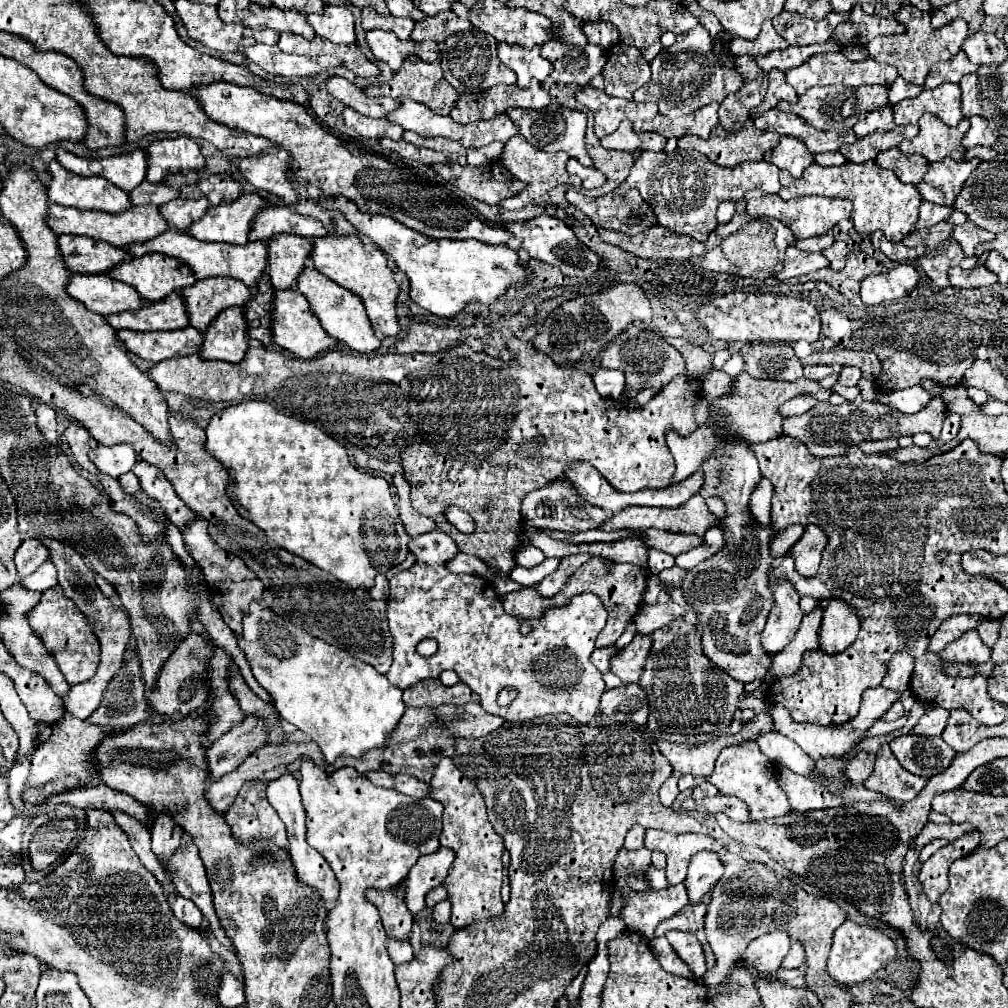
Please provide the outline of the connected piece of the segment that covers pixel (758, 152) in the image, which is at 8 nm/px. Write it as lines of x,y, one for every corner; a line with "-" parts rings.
747,121
739,131
723,131
723,127
717,125
707,139
685,137
683,145
701,151
717,165
733,167
743,161
761,161
765,151
779,145
779,137
779,133
759,131
751,121

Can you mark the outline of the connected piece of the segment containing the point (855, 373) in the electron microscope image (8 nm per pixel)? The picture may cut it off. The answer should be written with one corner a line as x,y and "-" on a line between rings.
843,367
841,375
839,375
839,383
845,387
855,387
861,379
861,371
857,367

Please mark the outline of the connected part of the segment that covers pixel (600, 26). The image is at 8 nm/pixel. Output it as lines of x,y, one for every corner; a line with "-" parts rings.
585,23
583,31
587,33
589,43
593,45
601,45
601,47
611,47
619,41
619,31
615,29
615,25
611,23

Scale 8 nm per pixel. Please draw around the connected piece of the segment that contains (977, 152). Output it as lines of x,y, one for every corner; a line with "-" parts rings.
971,147
971,149
967,149
967,153
965,153
965,159
973,159
973,157
977,157
977,159
997,159
997,151
993,151
991,147

